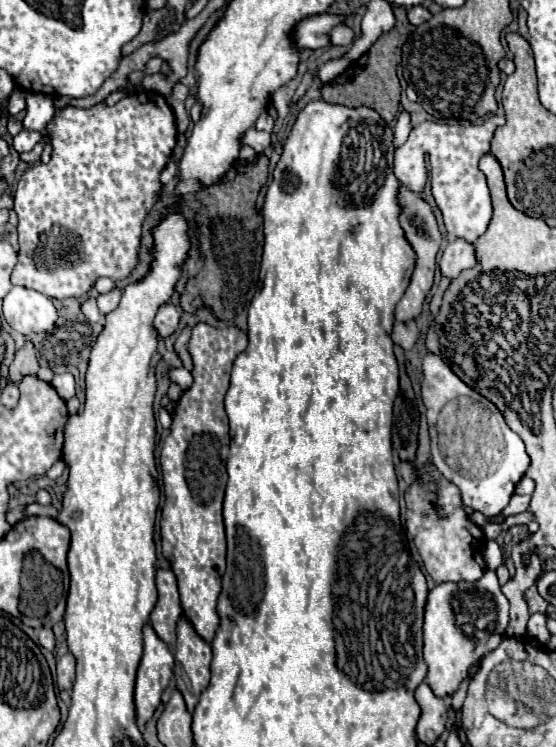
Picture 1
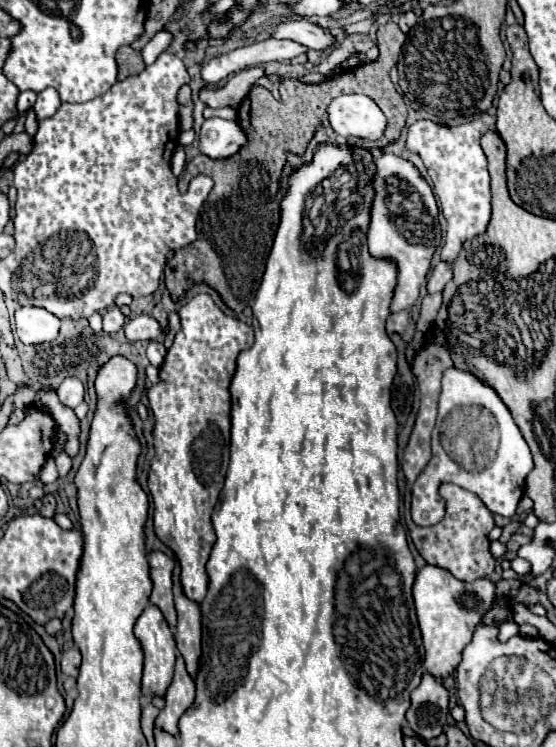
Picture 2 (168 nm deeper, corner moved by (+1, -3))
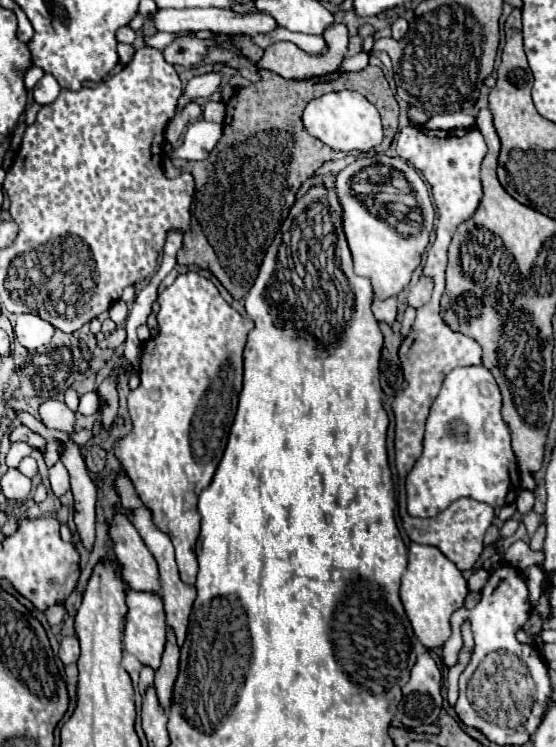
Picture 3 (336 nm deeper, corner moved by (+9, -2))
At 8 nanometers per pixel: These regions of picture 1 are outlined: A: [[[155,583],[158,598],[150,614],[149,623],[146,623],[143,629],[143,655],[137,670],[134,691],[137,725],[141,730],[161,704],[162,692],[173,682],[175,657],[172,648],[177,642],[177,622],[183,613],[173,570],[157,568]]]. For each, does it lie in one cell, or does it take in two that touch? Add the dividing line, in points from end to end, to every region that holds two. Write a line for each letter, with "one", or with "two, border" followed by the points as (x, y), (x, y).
A: two, border (148, 623), (158, 635), (171, 648)

